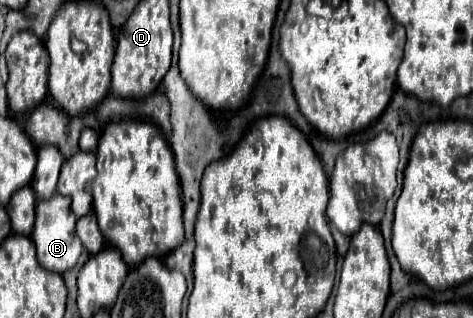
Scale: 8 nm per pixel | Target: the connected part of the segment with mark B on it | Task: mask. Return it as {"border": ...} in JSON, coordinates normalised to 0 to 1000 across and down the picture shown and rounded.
{"border":[[[116,604],[108,623],[78,635],[74,673],[78,673],[78,686],[74,686],[66,748],[70,748],[74,774],[78,774],[78,824],[95,849],[108,849],[108,855],[121,855],[121,862],[133,862],[133,855],[150,849],[163,830],[163,818],[167,818],[167,805],[175,792],[175,774],[171,774],[171,755],[159,736],[163,679],[150,660],[146,623]]]}

